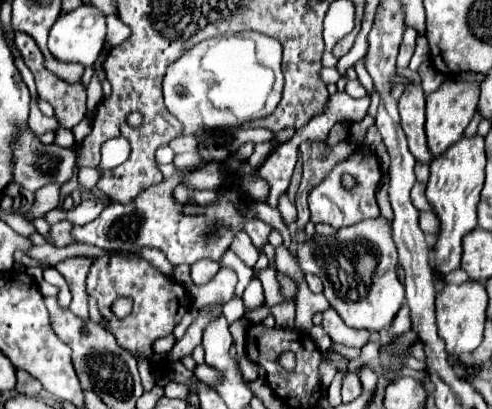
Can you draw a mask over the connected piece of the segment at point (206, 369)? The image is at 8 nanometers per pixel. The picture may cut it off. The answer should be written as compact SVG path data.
M197 366L197 368L195 368L195 376L197 376L201 382L209 384L209 386L217 386L217 384L223 380L221 372L219 372L217 368L213 368L213 366Z

